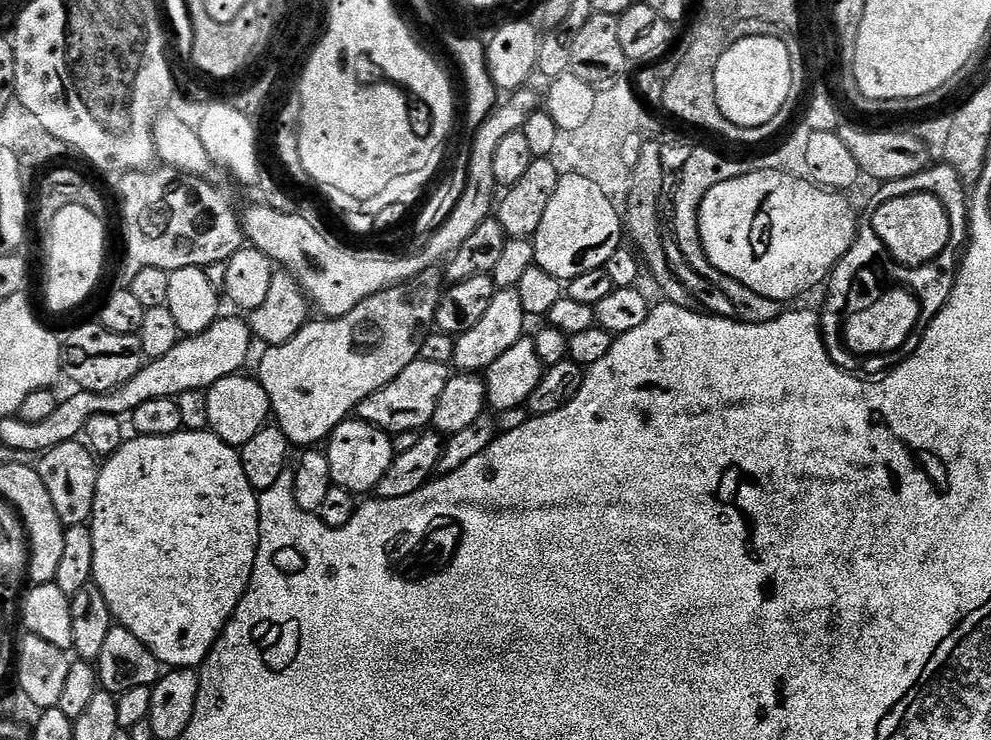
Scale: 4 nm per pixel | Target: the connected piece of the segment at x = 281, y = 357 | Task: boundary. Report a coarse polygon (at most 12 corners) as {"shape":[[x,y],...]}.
{"shape":[[439,271],[263,349],[289,445],[327,441],[420,359]]}

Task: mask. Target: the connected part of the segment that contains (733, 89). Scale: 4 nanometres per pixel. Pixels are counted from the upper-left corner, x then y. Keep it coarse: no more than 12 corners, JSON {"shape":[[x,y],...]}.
{"shape":[[776,36],[729,43],[714,74],[722,114],[771,125],[790,104],[792,52]]}

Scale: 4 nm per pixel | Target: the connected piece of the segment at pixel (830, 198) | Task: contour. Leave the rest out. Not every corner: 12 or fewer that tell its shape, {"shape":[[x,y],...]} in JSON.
{"shape":[[788,172],[723,180],[710,262],[765,298],[827,281],[856,241],[843,191]]}

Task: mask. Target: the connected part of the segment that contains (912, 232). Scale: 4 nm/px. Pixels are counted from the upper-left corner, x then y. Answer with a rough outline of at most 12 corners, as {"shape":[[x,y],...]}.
{"shape":[[938,198],[886,202],[870,223],[889,255],[933,263],[952,240]]}

